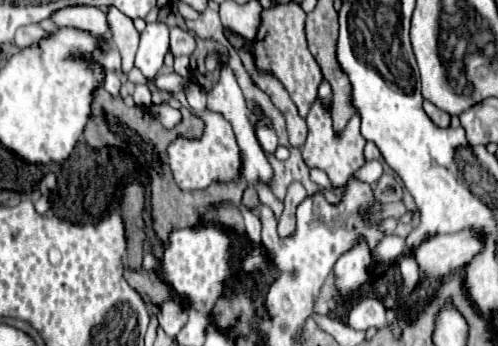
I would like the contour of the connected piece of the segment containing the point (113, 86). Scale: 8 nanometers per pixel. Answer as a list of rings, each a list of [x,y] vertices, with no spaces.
[[[106,72],[104,90],[110,92],[112,96],[120,96],[120,76],[116,72]]]

